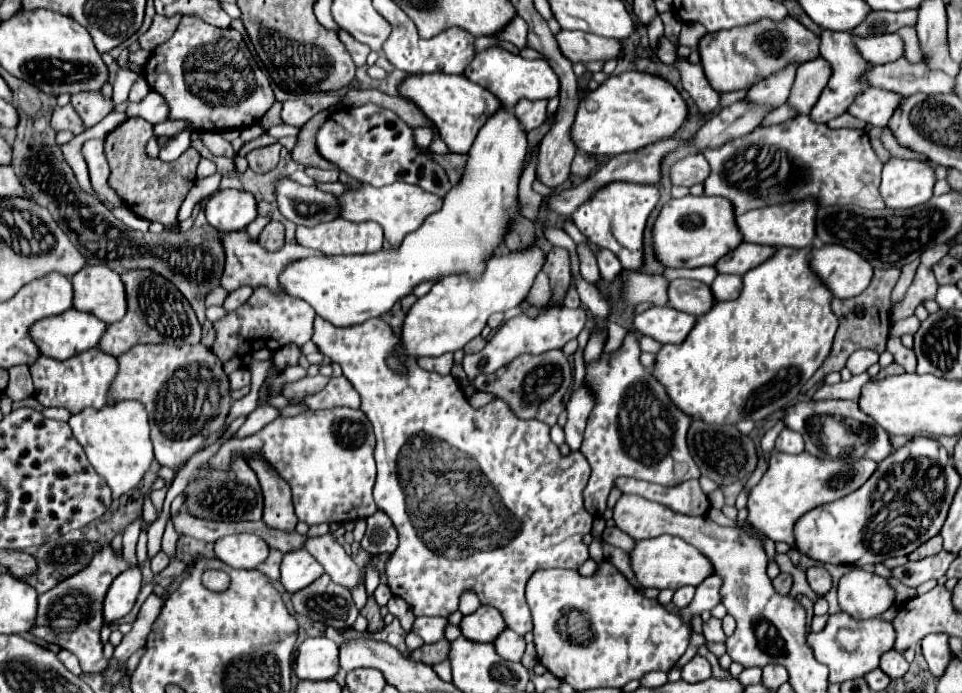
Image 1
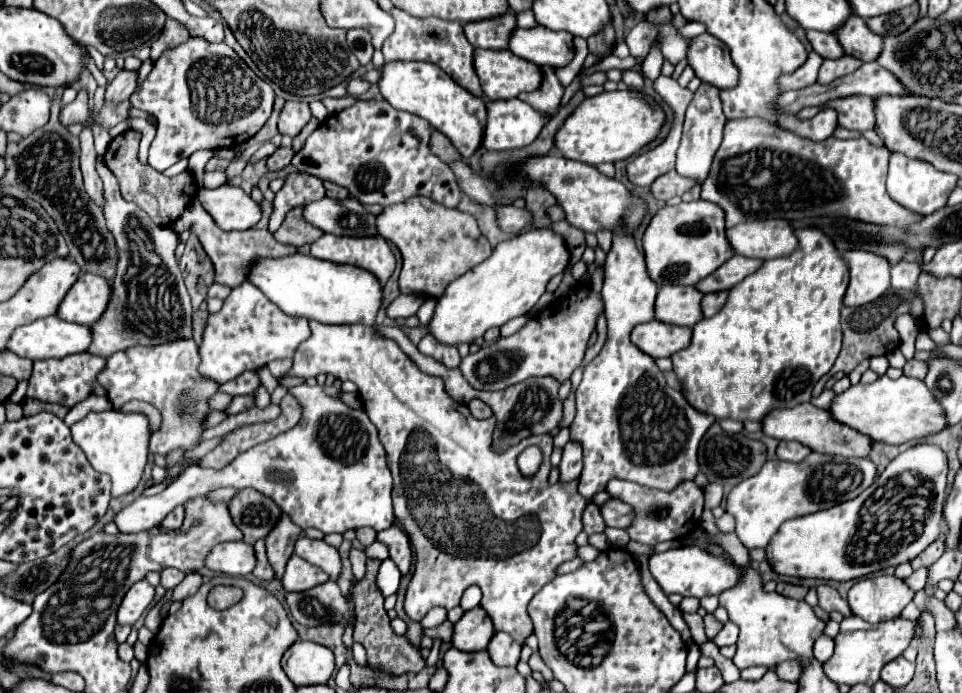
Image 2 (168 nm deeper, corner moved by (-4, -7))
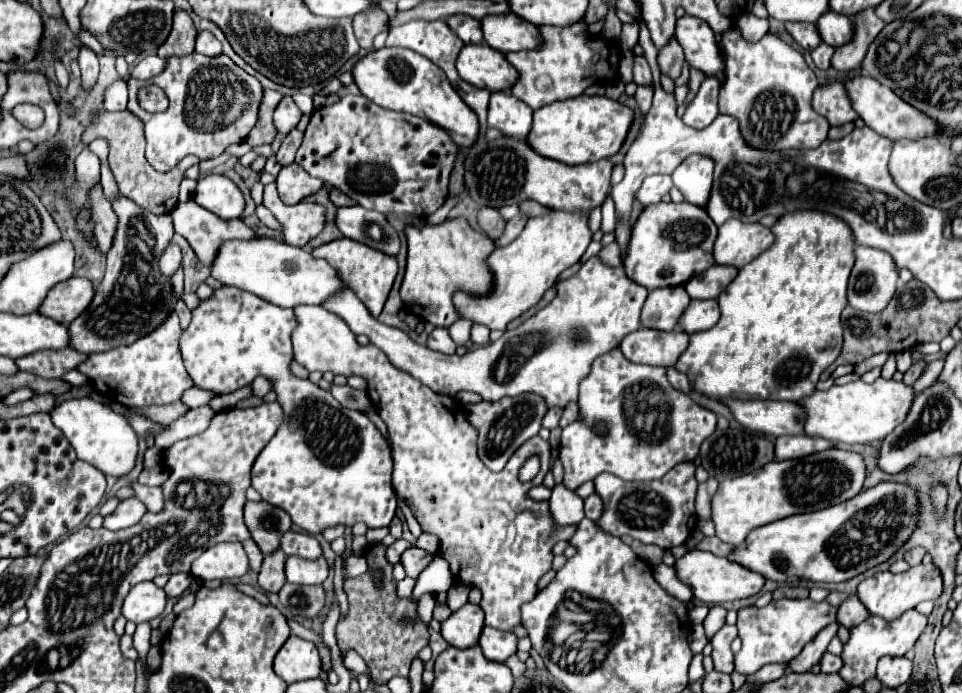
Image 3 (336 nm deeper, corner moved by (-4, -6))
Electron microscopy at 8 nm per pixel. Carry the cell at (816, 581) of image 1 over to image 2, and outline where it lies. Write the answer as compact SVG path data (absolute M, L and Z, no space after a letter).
M821 584L821 586L817 586L817 594L819 594L819 606L821 606L825 612L839 612L839 614L843 614L845 618L847 618L847 616L853 616L847 600L843 600L835 588Z

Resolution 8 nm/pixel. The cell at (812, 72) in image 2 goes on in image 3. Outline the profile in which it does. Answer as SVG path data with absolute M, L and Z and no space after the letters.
M825 43L819 45L815 51L811 51L811 57L813 57L817 69L829 69L829 59L831 59L833 51L835 49L831 45L825 45Z

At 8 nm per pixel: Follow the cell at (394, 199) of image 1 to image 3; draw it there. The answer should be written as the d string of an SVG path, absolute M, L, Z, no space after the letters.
M447 217L439 225L407 225L405 237L409 253L401 283L401 299L403 305L419 319L433 323L435 327L449 327L459 319L451 303L453 291L463 289L473 295L485 295L491 289L493 279L485 259L495 249L495 243L487 235L475 231L465 217Z

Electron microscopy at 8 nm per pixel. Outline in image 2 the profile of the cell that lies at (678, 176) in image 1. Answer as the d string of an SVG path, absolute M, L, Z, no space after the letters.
M675 170L659 176L653 184L651 184L651 194L657 198L657 200L669 200L673 196L681 196L683 192L687 192L691 188L691 180L679 176Z

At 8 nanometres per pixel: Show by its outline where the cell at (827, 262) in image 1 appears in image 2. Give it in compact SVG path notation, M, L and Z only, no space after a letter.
M847 250L843 256L851 270L849 288L843 298L845 306L863 306L887 292L891 286L891 264L883 256L863 250Z

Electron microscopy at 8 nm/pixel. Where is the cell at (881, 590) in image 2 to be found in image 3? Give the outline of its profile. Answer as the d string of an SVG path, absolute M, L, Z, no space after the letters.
M917 565L901 575L893 575L891 571L884 571L861 581L857 587L857 597L871 615L877 615L885 621L893 621L895 617L913 609L917 603L921 603L925 599L935 601L941 595L941 591L943 591L941 573L933 565Z

